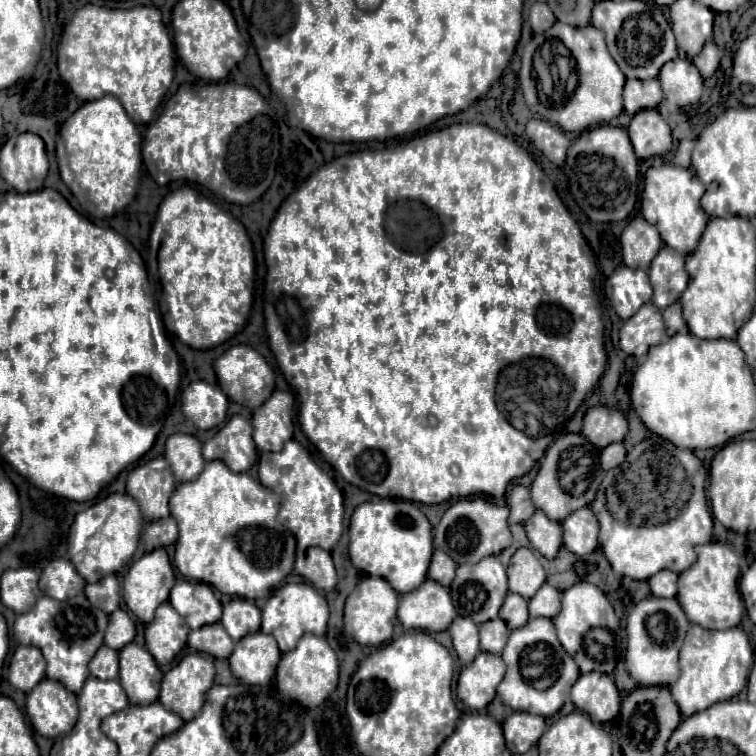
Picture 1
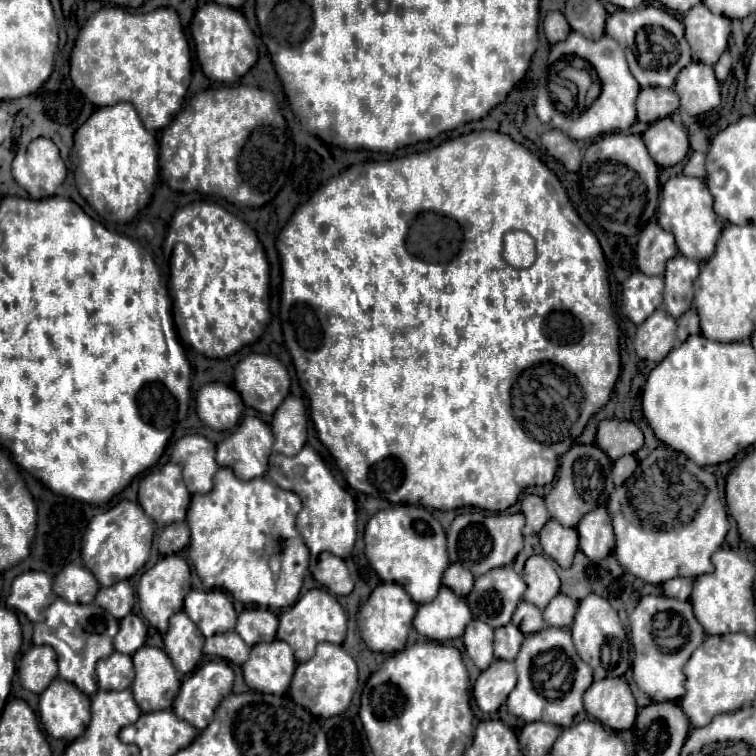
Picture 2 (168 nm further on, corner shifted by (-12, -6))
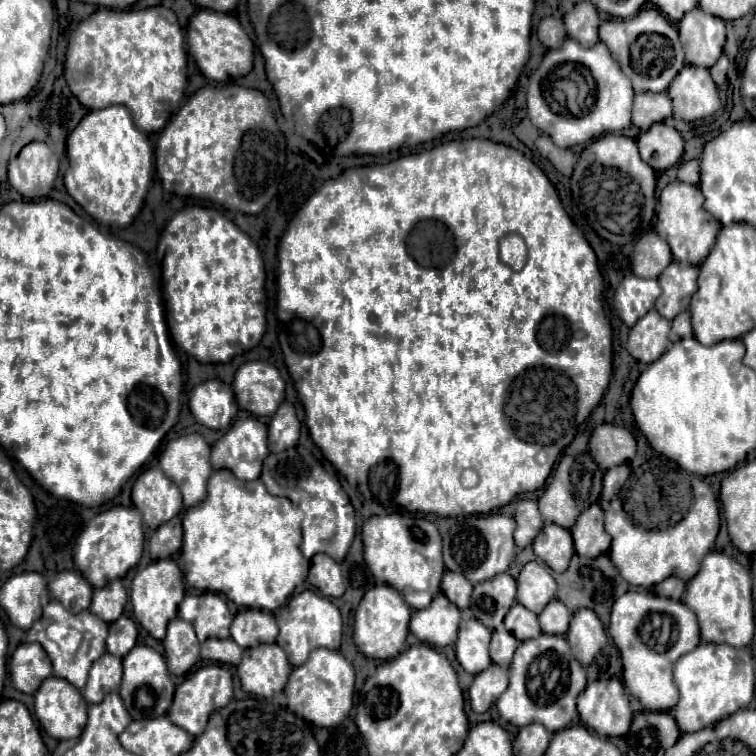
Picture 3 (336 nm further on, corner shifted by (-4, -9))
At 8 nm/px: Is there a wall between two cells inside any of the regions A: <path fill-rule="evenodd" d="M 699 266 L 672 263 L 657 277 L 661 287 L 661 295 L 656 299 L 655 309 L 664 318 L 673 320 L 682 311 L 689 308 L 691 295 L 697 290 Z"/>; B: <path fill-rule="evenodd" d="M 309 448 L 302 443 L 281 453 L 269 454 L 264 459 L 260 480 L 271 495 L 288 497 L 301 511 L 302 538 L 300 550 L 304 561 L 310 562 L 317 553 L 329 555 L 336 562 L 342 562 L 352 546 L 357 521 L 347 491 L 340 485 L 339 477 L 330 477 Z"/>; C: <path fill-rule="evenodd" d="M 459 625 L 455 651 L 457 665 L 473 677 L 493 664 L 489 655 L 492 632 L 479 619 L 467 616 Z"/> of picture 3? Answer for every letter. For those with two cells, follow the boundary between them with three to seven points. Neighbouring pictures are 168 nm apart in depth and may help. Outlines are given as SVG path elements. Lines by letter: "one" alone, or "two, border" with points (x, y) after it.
A: one
B: one
C: one

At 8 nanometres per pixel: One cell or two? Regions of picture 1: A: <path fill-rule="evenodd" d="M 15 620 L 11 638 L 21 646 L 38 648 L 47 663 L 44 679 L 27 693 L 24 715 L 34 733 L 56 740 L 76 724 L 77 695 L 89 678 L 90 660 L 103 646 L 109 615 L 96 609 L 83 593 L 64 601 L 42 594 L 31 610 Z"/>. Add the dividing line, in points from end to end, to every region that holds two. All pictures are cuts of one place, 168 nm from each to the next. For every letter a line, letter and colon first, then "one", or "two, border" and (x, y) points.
A: two, border (44, 677), (56, 679), (67, 689), (77, 694)

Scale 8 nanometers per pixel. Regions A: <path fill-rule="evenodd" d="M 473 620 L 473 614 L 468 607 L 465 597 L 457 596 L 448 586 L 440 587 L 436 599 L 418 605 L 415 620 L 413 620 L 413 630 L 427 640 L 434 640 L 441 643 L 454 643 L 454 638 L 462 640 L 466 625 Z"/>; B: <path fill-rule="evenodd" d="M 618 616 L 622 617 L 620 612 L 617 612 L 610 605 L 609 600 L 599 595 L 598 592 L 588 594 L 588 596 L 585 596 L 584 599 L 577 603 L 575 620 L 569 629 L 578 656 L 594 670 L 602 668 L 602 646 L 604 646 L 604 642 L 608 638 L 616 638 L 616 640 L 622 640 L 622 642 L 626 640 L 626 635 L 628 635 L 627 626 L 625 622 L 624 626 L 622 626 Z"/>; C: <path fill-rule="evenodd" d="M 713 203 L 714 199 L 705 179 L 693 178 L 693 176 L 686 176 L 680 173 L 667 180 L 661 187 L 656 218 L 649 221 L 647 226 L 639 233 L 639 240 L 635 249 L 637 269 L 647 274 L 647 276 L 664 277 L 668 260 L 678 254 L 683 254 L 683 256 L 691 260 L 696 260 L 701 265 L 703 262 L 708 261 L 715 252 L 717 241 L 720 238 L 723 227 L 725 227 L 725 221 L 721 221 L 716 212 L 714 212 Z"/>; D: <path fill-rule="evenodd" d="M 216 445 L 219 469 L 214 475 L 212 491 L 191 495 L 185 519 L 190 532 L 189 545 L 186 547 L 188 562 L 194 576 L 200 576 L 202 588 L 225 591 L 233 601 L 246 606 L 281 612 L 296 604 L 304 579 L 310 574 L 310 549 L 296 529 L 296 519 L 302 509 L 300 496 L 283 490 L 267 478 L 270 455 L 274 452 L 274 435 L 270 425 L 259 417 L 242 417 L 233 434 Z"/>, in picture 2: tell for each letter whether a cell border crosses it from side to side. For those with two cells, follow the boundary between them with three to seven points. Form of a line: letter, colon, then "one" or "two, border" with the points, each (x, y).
A: one
B: one
C: two, border (655, 219), (660, 226), (674, 236), (674, 243), (679, 253)
D: two, border (219, 467), (228, 467), (244, 480), (265, 476)

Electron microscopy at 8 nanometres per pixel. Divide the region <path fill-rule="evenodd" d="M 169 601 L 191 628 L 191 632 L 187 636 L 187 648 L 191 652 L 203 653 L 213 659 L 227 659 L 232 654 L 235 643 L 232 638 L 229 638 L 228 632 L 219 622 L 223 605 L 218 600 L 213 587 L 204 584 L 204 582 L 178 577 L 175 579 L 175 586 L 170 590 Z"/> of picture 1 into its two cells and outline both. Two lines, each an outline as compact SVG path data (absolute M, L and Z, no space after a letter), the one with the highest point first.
M178 577L170 590L169 601L191 630L218 623L221 619L223 605L213 587L204 582Z
M221 623L202 626L191 630L187 636L187 648L191 652L199 652L213 659L227 659L233 652L235 643Z

